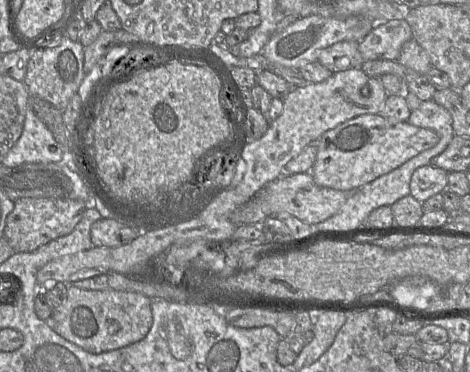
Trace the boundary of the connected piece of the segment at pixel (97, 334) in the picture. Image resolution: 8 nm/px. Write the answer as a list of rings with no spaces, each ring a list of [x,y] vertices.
[[[69,287],[64,302],[53,310],[50,324],[66,340],[98,354],[129,346],[145,338],[153,322],[151,305],[149,297],[136,292]]]

